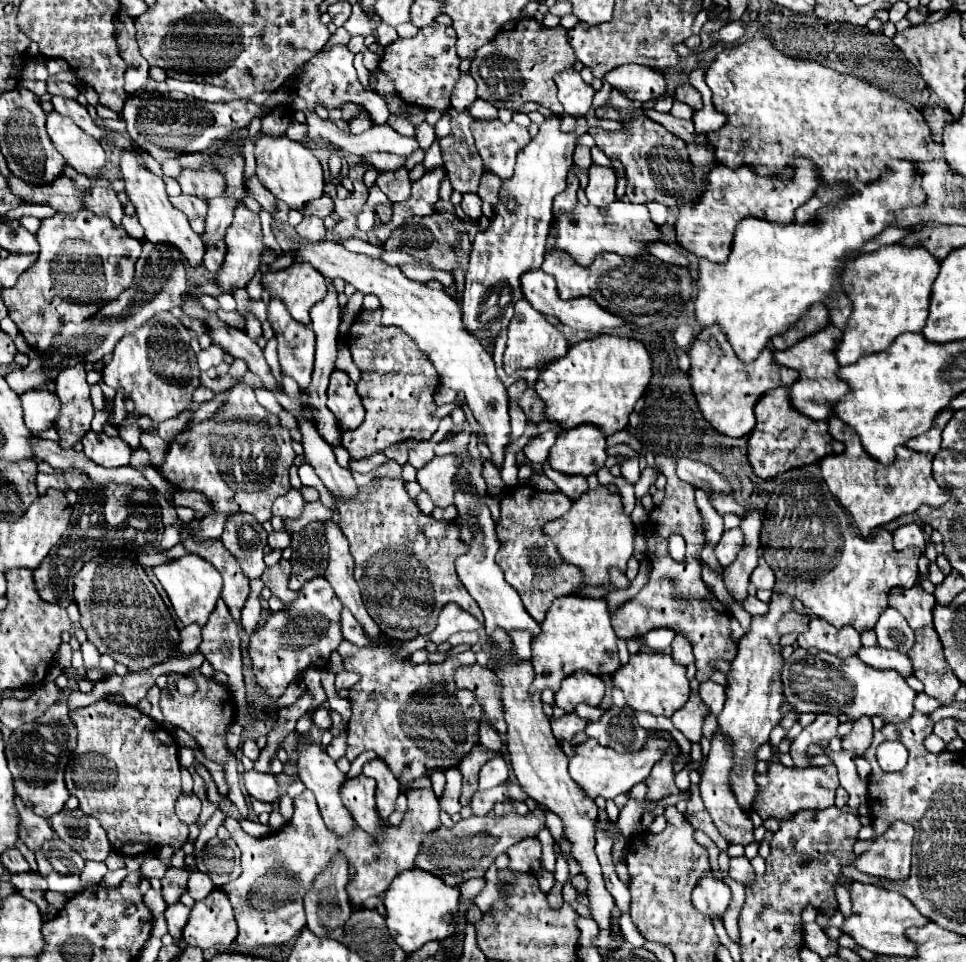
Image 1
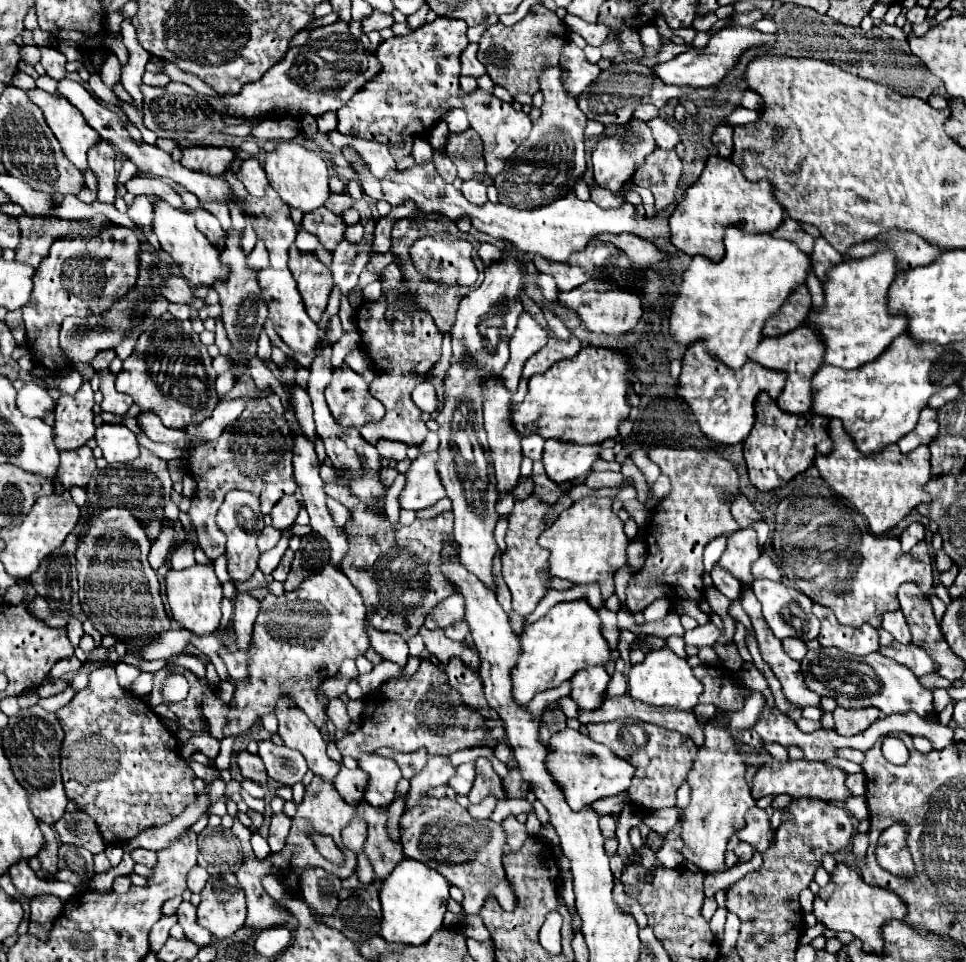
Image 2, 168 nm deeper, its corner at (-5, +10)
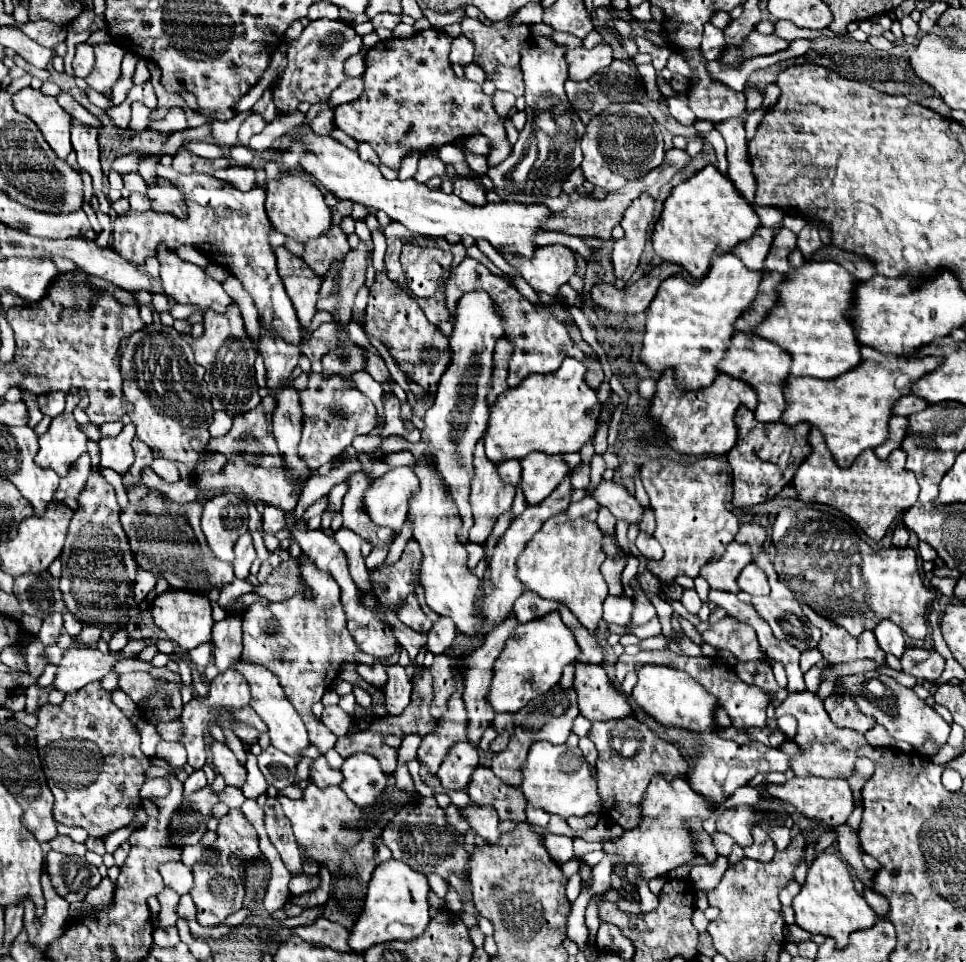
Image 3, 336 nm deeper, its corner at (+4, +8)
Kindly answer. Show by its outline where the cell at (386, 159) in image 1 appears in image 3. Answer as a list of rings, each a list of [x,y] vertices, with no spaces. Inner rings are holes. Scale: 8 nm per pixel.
[[[427,29],[427,31],[421,31],[421,33],[413,35],[411,39],[397,39],[397,37],[391,37],[391,39],[387,39],[387,41],[379,41],[377,45],[373,45],[373,47],[365,53],[363,93],[361,93],[359,99],[335,107],[335,125],[337,125],[341,131],[345,131],[347,135],[351,135],[355,141],[369,143],[369,145],[375,149],[375,153],[379,155],[379,161],[381,161],[383,165],[391,167],[391,169],[399,169],[401,159],[403,159],[407,153],[411,153],[411,151],[419,151],[419,153],[433,151],[433,149],[439,149],[439,147],[443,147],[443,145],[447,145],[447,143],[457,143],[457,141],[461,141],[461,139],[465,139],[465,137],[471,137],[471,135],[485,135],[485,137],[491,139],[491,143],[493,143],[493,151],[489,153],[487,159],[489,159],[489,165],[499,165],[499,163],[507,157],[507,153],[511,153],[509,143],[507,143],[507,139],[505,139],[505,127],[503,127],[503,121],[501,121],[501,117],[495,113],[493,103],[491,103],[491,97],[483,93],[481,85],[471,83],[471,81],[467,81],[467,79],[459,79],[459,77],[453,73],[451,63],[449,63],[449,47],[451,47],[451,41],[453,41],[453,39],[451,39],[449,35],[445,35],[443,31],[439,31],[439,29]]]

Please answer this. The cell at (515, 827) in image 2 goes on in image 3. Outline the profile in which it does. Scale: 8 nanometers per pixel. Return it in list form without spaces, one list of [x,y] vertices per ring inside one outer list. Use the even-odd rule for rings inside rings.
[[[469,803],[467,807],[459,807],[461,817],[469,823],[471,831],[475,831],[477,835],[481,835],[485,841],[489,843],[497,843],[499,841],[499,817],[495,815],[495,809],[491,805],[477,805],[477,803]]]

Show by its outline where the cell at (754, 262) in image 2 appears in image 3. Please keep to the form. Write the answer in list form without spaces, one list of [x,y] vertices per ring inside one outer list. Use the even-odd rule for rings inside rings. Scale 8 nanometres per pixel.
[[[733,253],[717,255],[709,273],[699,285],[689,285],[681,275],[665,279],[649,305],[643,347],[639,361],[655,373],[673,369],[673,377],[683,391],[697,391],[715,381],[715,363],[723,359],[727,341],[733,335],[733,323],[751,305],[757,295],[761,273],[747,271]]]

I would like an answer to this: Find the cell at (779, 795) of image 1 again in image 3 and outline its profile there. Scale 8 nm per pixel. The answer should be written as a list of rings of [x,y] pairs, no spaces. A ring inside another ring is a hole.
[[[793,777],[789,779],[785,785],[769,785],[767,787],[771,797],[783,799],[787,803],[791,803],[803,817],[811,819],[817,825],[823,827],[839,827],[843,825],[851,811],[855,809],[855,801],[851,795],[851,787],[845,779],[825,779],[825,777]]]

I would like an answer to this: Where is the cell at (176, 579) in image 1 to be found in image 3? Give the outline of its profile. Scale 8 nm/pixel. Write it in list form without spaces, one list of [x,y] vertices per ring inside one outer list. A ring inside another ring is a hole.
[[[165,591],[153,599],[151,615],[153,623],[161,631],[165,631],[167,639],[177,643],[185,651],[191,651],[203,643],[211,643],[213,619],[211,619],[211,603],[205,595],[197,595],[191,591]]]

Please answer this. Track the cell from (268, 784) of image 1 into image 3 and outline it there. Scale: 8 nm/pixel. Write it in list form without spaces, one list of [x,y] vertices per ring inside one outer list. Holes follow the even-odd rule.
[[[213,741],[211,747],[209,747],[209,751],[211,751],[211,765],[225,779],[225,785],[229,785],[229,787],[241,787],[245,783],[247,771],[245,771],[245,767],[239,765],[239,761],[231,753],[231,749],[225,743]]]

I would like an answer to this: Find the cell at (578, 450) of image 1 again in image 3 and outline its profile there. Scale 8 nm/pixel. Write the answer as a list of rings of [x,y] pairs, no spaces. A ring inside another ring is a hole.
[[[531,453],[521,459],[521,481],[519,489],[529,505],[539,505],[569,473],[569,467],[559,455]]]

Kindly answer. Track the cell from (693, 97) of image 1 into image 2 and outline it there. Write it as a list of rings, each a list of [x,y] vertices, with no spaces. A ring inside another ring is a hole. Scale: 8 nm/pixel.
[[[744,91],[742,97],[740,97],[740,105],[746,107],[746,109],[756,109],[756,111],[760,111],[762,99],[760,99],[756,93],[752,93],[752,91]]]

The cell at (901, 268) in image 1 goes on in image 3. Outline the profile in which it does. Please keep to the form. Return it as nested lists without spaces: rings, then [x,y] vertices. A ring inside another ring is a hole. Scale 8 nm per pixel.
[[[807,261],[803,267],[789,267],[785,281],[777,287],[777,303],[761,325],[753,329],[757,337],[777,343],[793,357],[789,375],[833,379],[861,363],[861,345],[853,335],[847,311],[853,301],[857,281],[847,275],[845,267],[833,261]]]

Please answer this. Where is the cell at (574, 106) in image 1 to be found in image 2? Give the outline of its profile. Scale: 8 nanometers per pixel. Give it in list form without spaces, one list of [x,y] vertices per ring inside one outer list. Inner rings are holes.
[[[574,43],[564,45],[562,57],[560,57],[560,67],[564,69],[564,87],[568,89],[568,95],[572,99],[578,99],[584,89],[600,75],[598,65],[592,65],[586,61],[584,51],[576,47]]]

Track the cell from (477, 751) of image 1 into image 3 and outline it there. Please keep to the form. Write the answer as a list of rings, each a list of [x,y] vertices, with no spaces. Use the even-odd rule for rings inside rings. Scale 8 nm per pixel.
[[[487,767],[475,769],[467,795],[475,803],[491,803],[499,813],[499,819],[509,819],[515,823],[525,821],[525,803],[523,795],[519,795],[519,787],[505,785]]]

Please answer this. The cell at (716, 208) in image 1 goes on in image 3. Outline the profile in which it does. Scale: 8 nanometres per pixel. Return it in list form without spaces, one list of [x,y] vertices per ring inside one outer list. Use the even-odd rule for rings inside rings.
[[[715,165],[703,167],[691,179],[673,187],[663,203],[663,213],[653,227],[653,251],[663,261],[681,265],[691,277],[701,279],[707,275],[711,257],[729,253],[735,245],[749,239],[759,227],[759,217],[735,189],[729,177],[721,175]]]

